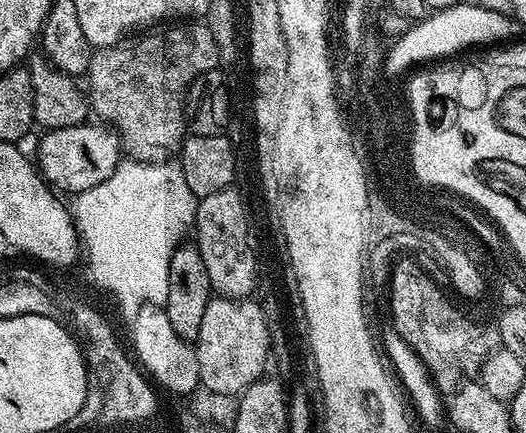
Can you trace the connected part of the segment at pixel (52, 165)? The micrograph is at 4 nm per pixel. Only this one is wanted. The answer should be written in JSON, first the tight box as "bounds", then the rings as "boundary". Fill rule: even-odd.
{"bounds":[34,121,122,197],"boundary":[[[89,121],[70,125],[69,127],[53,127],[43,132],[40,148],[34,154],[38,170],[45,183],[57,192],[69,191],[72,197],[83,194],[105,181],[122,160],[120,136],[111,126],[99,121]]]}

